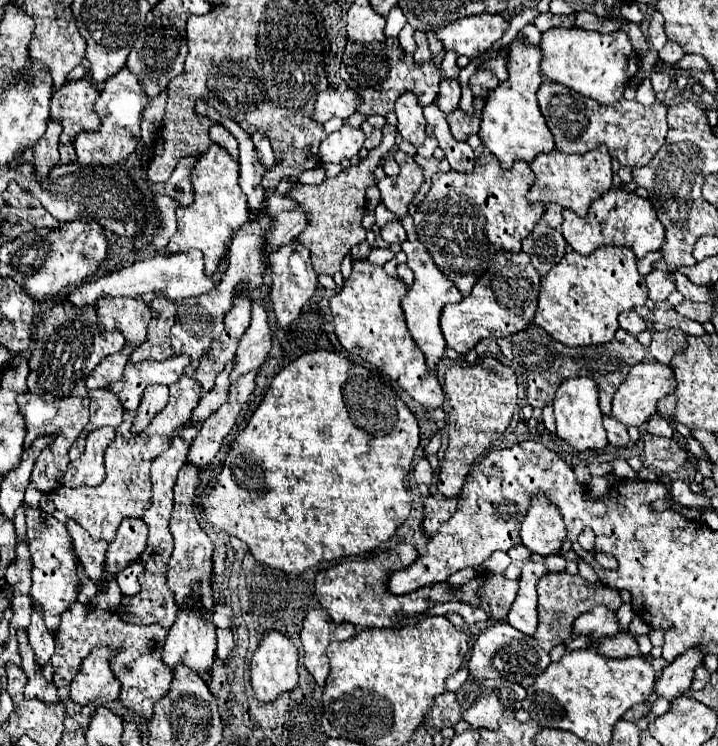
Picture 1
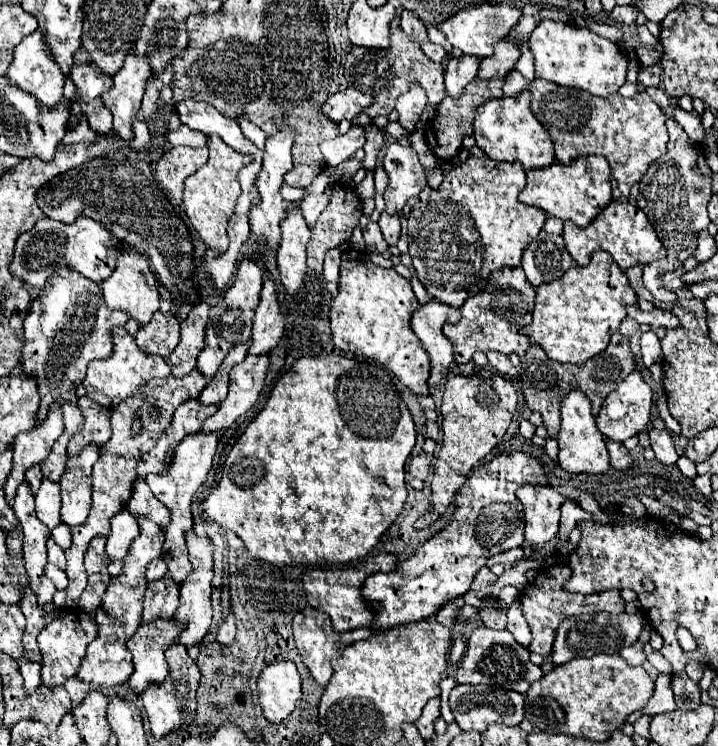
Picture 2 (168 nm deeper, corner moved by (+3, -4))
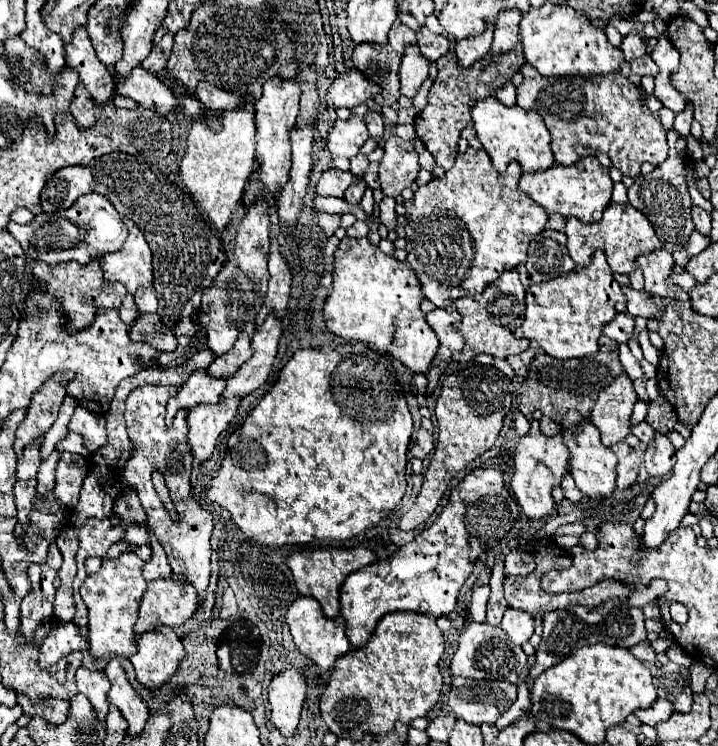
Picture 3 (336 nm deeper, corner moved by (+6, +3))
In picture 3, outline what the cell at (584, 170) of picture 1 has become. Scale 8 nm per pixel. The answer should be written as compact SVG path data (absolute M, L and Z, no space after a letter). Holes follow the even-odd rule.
M585 156L581 160L581 168L577 164L555 164L547 170L523 174L519 180L519 190L525 192L533 202L543 206L549 214L559 212L561 216L575 216L581 222L599 222L603 210L611 202L613 180L609 178L609 168L601 166L595 156Z

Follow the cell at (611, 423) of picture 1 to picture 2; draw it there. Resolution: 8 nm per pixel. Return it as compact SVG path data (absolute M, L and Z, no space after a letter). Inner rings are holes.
M606 441L606 447L610 451L610 465L618 471L628 471L632 469L634 465L634 459L630 455L630 451L622 445L622 443L616 443L616 441Z

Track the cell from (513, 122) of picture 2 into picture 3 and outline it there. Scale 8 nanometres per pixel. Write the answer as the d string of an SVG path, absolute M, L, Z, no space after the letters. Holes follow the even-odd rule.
M483 98L477 100L471 108L473 128L477 130L477 138L487 150L487 154L493 160L493 166L499 172L505 172L511 160L517 160L523 168L523 172L535 172L545 170L553 164L553 154L549 146L549 132L545 128L545 122L535 112L529 112L519 106L503 106L497 98Z

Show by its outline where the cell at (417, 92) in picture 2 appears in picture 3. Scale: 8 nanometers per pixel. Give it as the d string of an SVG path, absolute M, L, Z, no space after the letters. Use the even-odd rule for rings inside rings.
M417 46L405 50L399 76L401 76L401 94L407 98L415 98L423 80L427 78L427 62Z

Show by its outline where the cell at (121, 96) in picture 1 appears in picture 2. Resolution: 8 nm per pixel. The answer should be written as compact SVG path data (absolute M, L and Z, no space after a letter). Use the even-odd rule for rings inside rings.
M130 51L126 55L124 67L112 77L112 89L102 95L104 105L114 115L114 133L124 141L130 141L134 137L132 123L144 97L144 83L150 75L152 69L148 59L136 57L134 51Z

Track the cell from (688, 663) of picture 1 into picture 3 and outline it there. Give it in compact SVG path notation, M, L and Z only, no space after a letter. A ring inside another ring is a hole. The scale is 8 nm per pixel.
M657 698L657 700L653 702L653 706L649 706L649 708L639 708L639 710L635 712L635 716L637 716L643 724L655 726L657 722L667 720L667 718L671 716L671 712L673 712L673 704L671 704L667 698Z

